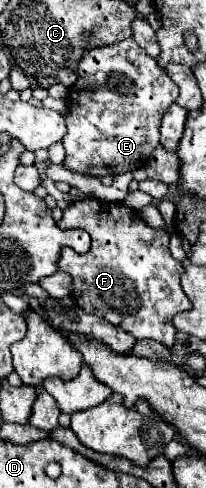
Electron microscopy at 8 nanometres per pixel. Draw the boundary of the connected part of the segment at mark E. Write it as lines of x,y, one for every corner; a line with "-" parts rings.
134,39
88,49
78,65
76,89
70,87
68,115
64,117
68,131
62,139
66,159
62,165
72,173
92,177
134,171
160,145
160,121
176,101
178,87

